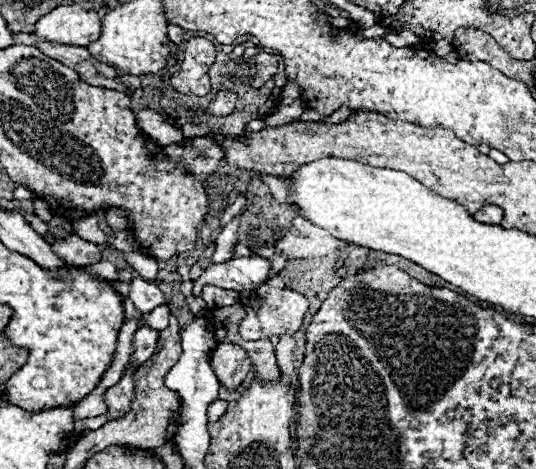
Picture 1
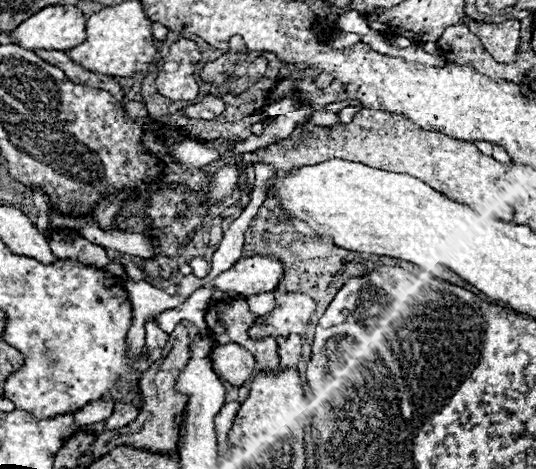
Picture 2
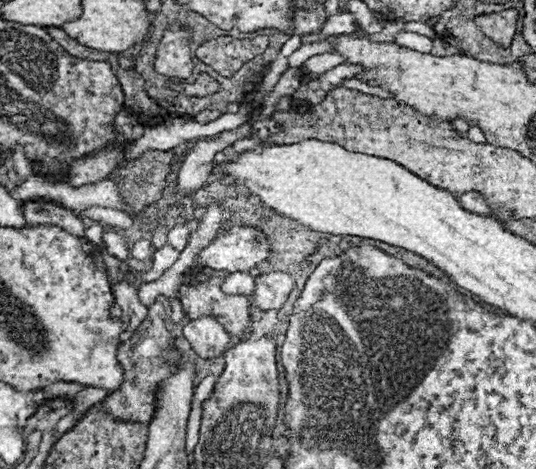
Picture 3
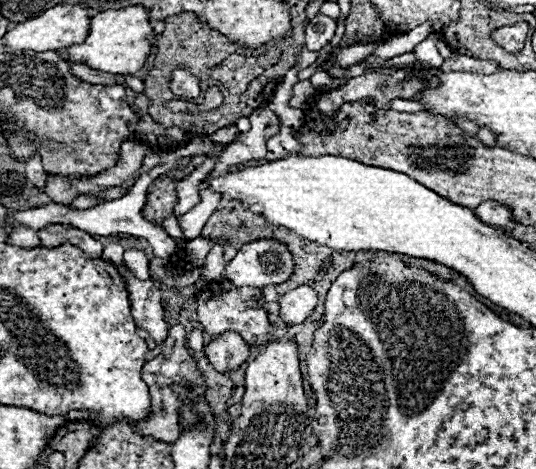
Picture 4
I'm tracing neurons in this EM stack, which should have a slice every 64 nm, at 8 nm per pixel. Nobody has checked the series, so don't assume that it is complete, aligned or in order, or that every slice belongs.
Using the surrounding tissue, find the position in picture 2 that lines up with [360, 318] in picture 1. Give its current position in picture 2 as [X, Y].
[367, 324]

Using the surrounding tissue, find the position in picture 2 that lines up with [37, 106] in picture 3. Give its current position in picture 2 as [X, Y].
[56, 134]

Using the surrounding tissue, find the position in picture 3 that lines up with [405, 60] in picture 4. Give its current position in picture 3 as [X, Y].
[393, 47]

